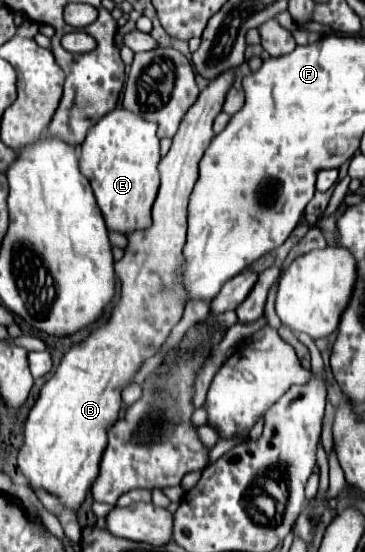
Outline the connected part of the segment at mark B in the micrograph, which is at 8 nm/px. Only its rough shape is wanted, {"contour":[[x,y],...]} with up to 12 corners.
{"contour":[[213,78],[127,236],[109,324],[61,358],[17,458],[73,510],[121,390],[183,316],[187,204],[235,82]]}

